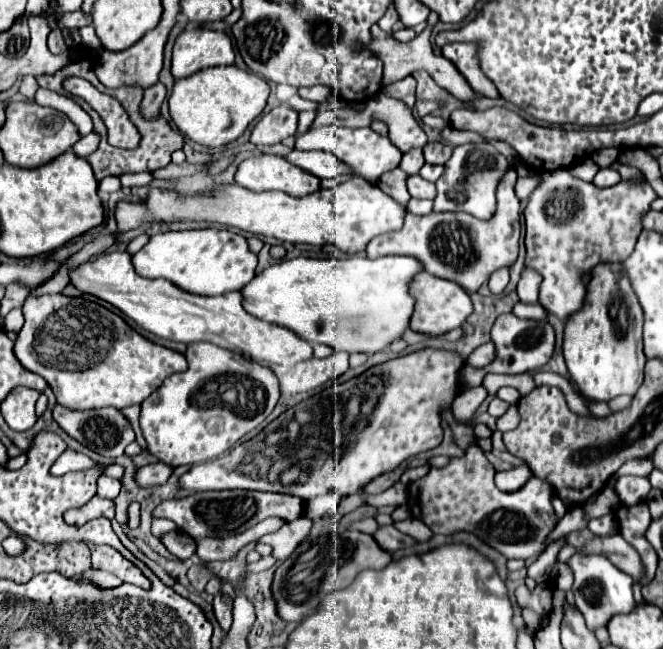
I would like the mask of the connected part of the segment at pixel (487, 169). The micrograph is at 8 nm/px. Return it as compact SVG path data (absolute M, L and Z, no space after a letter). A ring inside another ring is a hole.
M491 143L455 147L451 159L445 163L445 173L437 181L435 211L465 211L477 219L491 219L497 205L497 185L509 169L515 167Z

